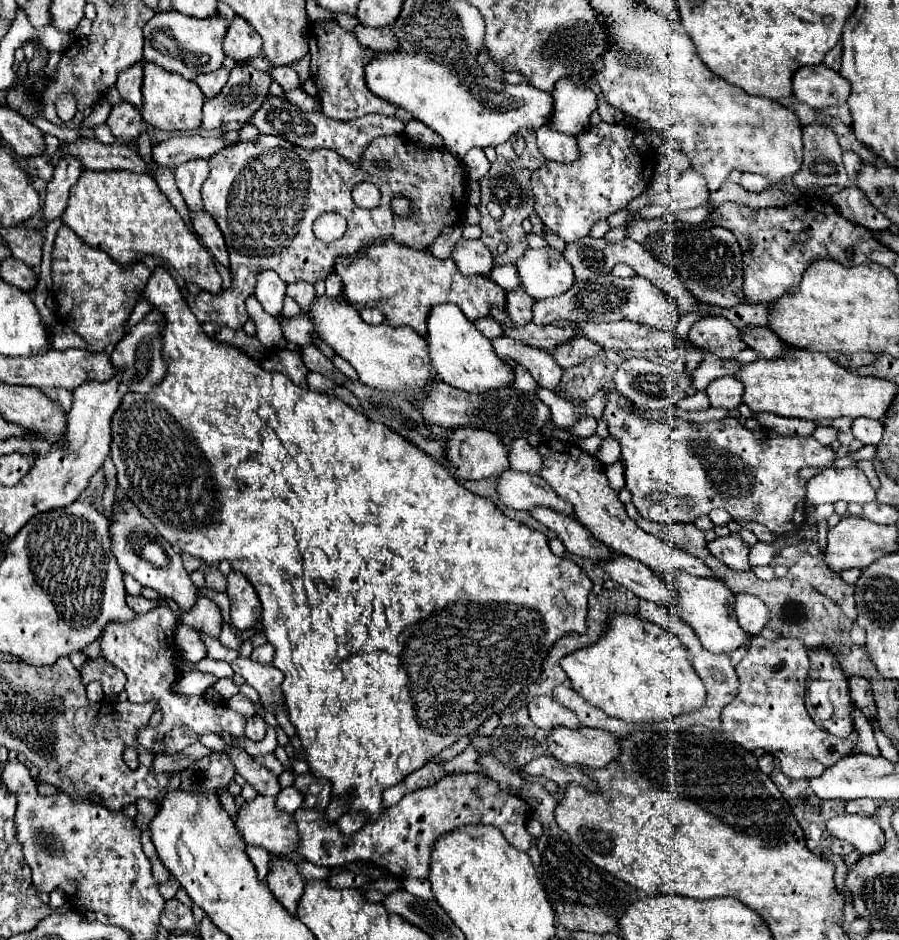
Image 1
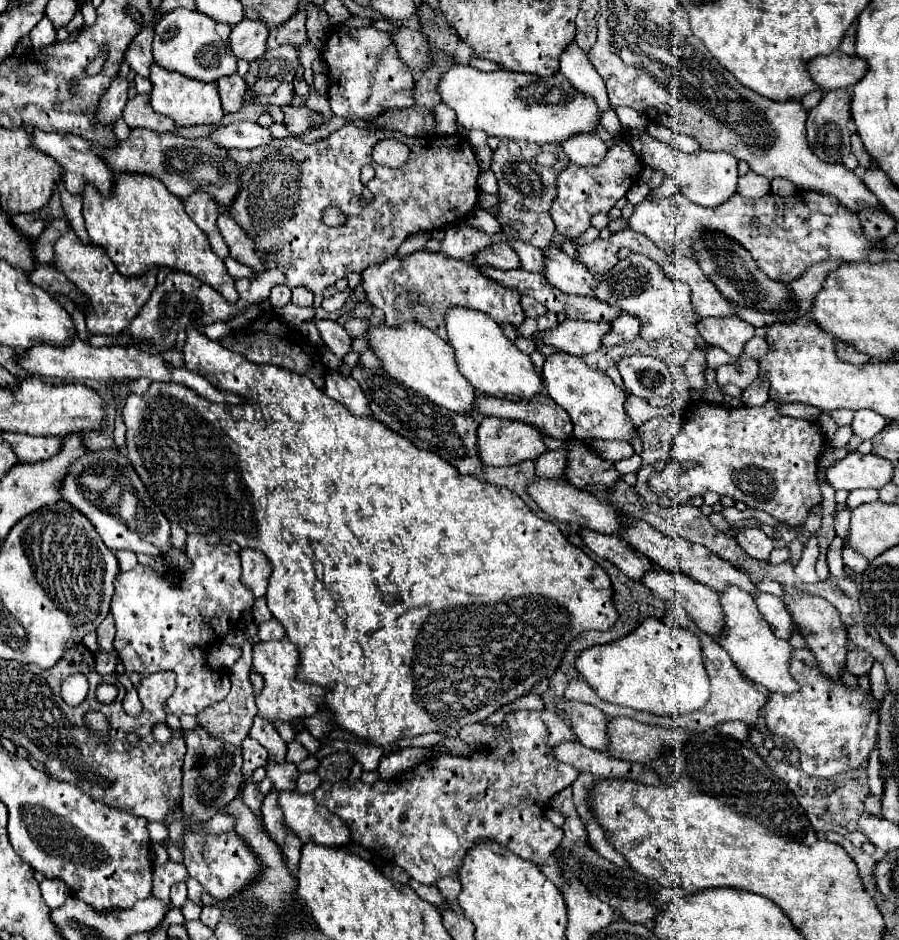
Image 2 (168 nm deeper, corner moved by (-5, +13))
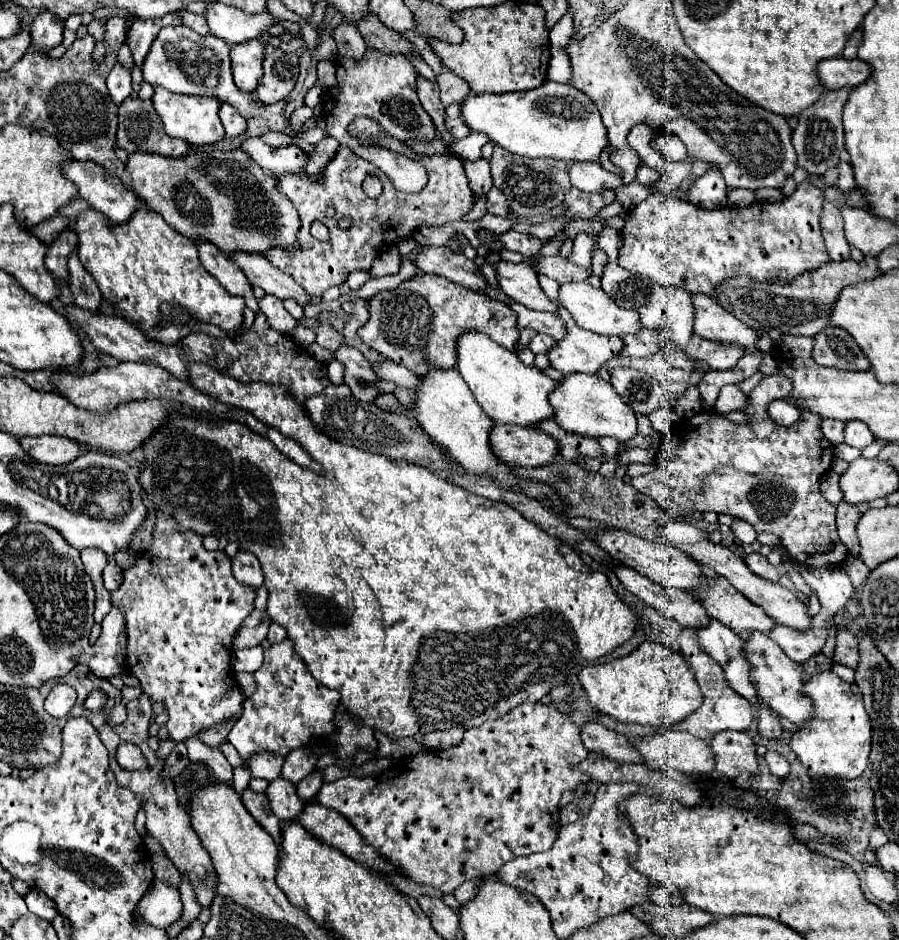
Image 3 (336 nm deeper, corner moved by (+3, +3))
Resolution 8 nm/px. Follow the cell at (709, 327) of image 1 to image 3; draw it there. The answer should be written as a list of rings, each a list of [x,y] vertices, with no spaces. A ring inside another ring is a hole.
[[[693,334],[693,338],[685,346],[685,354],[693,360],[707,362],[711,370],[729,370],[745,352],[743,348],[735,348],[733,344],[715,344]]]

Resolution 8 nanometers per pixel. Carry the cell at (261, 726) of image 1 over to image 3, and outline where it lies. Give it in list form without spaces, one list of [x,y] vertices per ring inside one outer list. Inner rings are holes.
[[[263,752],[263,756],[257,756],[255,760],[251,760],[251,774],[255,778],[265,778],[265,780],[275,780],[281,776],[281,766],[283,766],[285,758],[283,756],[275,756],[271,752]]]

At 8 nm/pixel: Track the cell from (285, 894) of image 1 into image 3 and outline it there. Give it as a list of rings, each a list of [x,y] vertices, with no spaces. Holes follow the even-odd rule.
[[[245,788],[241,792],[241,798],[243,798],[243,804],[249,810],[249,814],[271,834],[271,838],[277,844],[281,844],[281,820],[271,812],[267,796],[265,794],[257,794],[251,788]]]

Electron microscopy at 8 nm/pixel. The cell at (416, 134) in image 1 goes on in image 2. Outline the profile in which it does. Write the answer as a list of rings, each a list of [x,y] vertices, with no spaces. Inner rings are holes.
[[[437,104],[433,108],[433,114],[435,114],[435,132],[437,134],[455,134],[457,126],[455,126],[455,112],[451,112],[449,106],[443,106],[443,104]]]

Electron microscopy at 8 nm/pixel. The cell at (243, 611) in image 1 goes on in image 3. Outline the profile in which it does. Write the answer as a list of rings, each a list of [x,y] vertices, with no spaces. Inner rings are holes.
[[[239,550],[233,556],[233,576],[251,588],[259,588],[263,584],[263,570],[257,556],[247,550]]]

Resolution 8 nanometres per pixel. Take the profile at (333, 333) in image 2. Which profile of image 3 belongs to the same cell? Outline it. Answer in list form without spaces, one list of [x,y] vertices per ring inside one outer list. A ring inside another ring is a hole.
[[[343,346],[339,348],[335,358],[345,366],[345,384],[351,388],[351,394],[357,400],[371,404],[377,396],[383,394],[375,384],[379,376],[373,372],[373,366],[357,348]]]

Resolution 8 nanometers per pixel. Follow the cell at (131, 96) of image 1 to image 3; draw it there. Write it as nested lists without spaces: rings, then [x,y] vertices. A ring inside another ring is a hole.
[[[173,12],[163,18],[151,18],[151,20],[135,18],[131,24],[131,30],[129,30],[129,40],[127,40],[135,64],[141,66],[143,58],[147,56],[147,52],[151,48],[151,42],[155,40],[157,32],[163,26],[179,26],[179,24],[181,24],[181,18],[179,18],[179,14],[173,14]]]

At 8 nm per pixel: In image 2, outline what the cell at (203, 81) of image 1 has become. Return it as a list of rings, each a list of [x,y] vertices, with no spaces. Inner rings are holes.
[[[239,74],[223,76],[217,80],[219,96],[225,112],[237,112],[241,108],[241,98],[245,94],[245,82]]]

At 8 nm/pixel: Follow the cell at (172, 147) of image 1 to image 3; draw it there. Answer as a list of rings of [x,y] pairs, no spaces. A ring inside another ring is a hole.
[[[249,138],[243,142],[241,148],[263,168],[265,174],[271,174],[275,178],[285,174],[307,176],[305,166],[309,156],[295,144],[285,148],[271,148],[261,138]]]

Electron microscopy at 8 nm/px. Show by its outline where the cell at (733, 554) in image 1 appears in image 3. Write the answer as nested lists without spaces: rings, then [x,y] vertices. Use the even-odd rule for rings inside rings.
[[[753,552],[753,554],[749,554],[749,556],[745,558],[745,564],[747,564],[757,576],[761,576],[761,578],[765,578],[765,580],[769,580],[769,582],[779,582],[779,576],[781,576],[779,568],[771,566],[765,556]]]

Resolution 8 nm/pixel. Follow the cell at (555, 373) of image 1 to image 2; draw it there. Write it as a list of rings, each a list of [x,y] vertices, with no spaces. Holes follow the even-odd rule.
[[[555,352],[551,356],[547,356],[545,366],[543,366],[543,376],[545,376],[545,386],[547,386],[547,394],[567,410],[567,414],[571,416],[573,422],[573,436],[579,440],[593,440],[593,436],[597,438],[605,438],[605,440],[625,440],[631,442],[631,438],[635,436],[635,426],[631,424],[631,420],[627,418],[625,410],[623,410],[623,402],[625,402],[625,390],[617,388],[613,384],[613,380],[599,370],[591,370],[587,368],[587,364],[571,354],[563,354],[563,352]]]

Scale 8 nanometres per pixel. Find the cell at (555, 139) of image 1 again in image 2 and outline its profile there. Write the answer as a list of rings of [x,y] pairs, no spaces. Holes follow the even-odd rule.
[[[595,132],[575,134],[561,142],[561,148],[569,156],[569,160],[579,166],[595,166],[603,160],[603,154],[607,152],[605,142]]]

